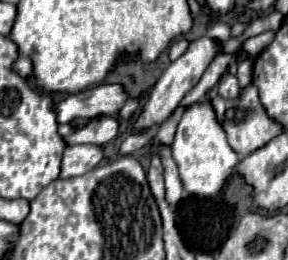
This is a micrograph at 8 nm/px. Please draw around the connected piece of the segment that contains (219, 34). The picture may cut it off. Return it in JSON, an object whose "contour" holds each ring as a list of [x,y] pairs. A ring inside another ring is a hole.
{"contour":[[[218,20],[208,27],[206,35],[213,39],[226,41],[231,37],[230,31],[231,27],[227,23]]]}

